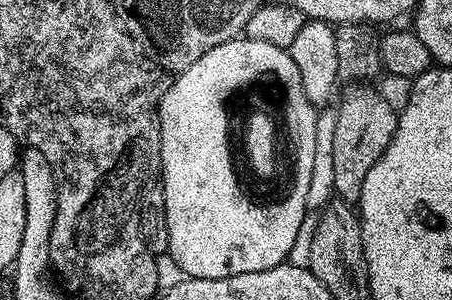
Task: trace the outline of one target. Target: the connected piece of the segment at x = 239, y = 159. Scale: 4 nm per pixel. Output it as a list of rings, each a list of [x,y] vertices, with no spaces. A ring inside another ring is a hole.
[[[236,39],[213,47],[213,51],[205,51],[197,63],[193,63],[172,81],[175,82],[166,86],[163,100],[157,106],[161,135],[159,165],[165,191],[165,215],[169,219],[169,254],[186,276],[201,279],[225,279],[229,275],[265,271],[269,267],[284,264],[290,255],[290,248],[294,246],[302,220],[309,212],[306,205],[309,189],[295,189],[295,185],[299,185],[299,161],[303,161],[303,145],[295,145],[295,121],[291,119],[315,119],[317,114],[316,106],[312,105],[301,87],[301,71],[297,71],[297,63],[293,63],[288,50],[273,47],[273,43]]]

